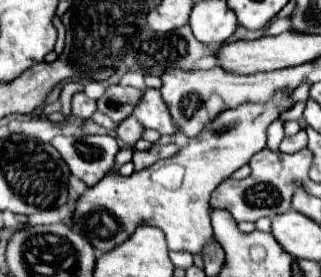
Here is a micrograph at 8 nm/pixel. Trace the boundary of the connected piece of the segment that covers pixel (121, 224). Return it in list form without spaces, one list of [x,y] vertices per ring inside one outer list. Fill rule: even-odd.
[[[276,97],[276,101],[264,105],[244,103],[220,113],[204,133],[192,137],[174,157],[156,161],[142,171],[134,171],[130,177],[118,173],[106,175],[78,199],[72,229],[86,235],[96,249],[106,253],[124,243],[136,227],[152,225],[164,231],[170,251],[188,251],[204,257],[204,247],[214,241],[206,191],[214,191],[220,181],[230,177],[230,173],[246,165],[254,153],[264,149],[268,125],[290,107],[290,97]]]

